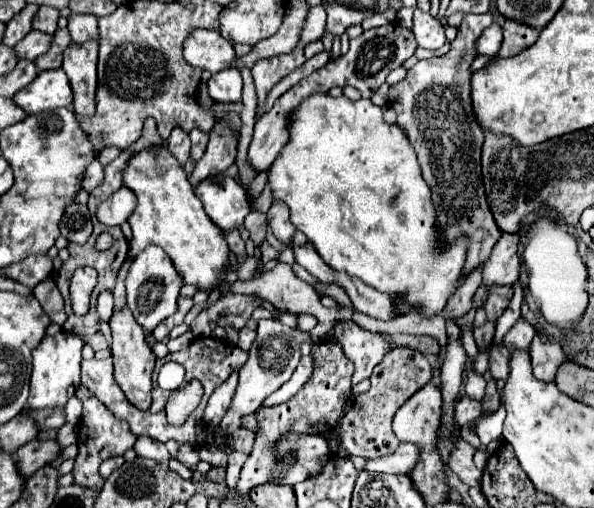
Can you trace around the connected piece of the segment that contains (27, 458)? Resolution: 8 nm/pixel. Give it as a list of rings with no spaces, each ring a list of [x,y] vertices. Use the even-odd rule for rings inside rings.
[[[34,439],[16,451],[16,465],[24,477],[30,477],[38,467],[58,459],[60,445],[54,439]]]

